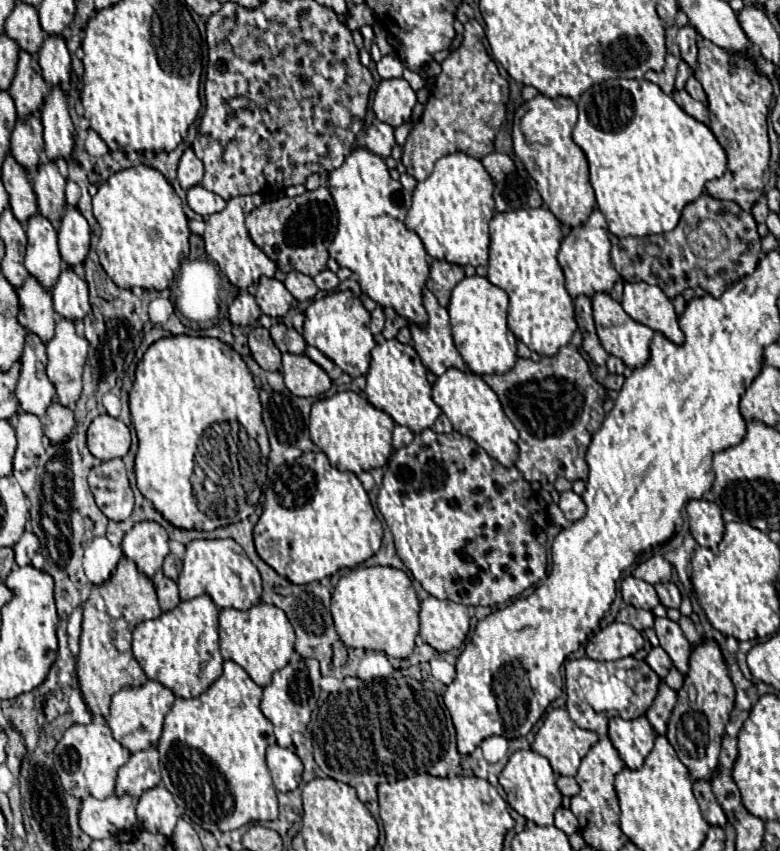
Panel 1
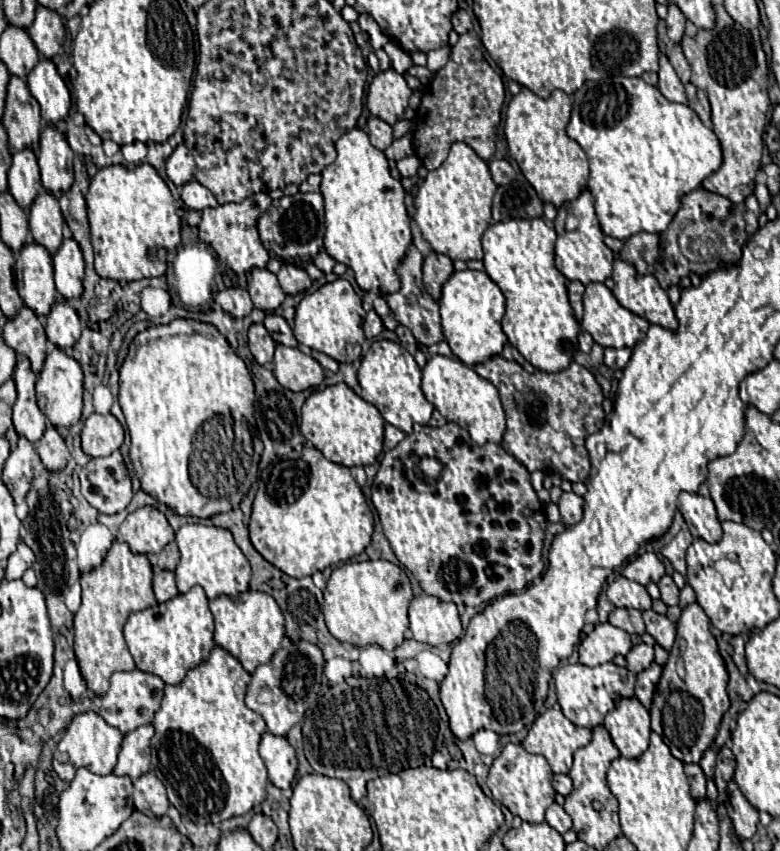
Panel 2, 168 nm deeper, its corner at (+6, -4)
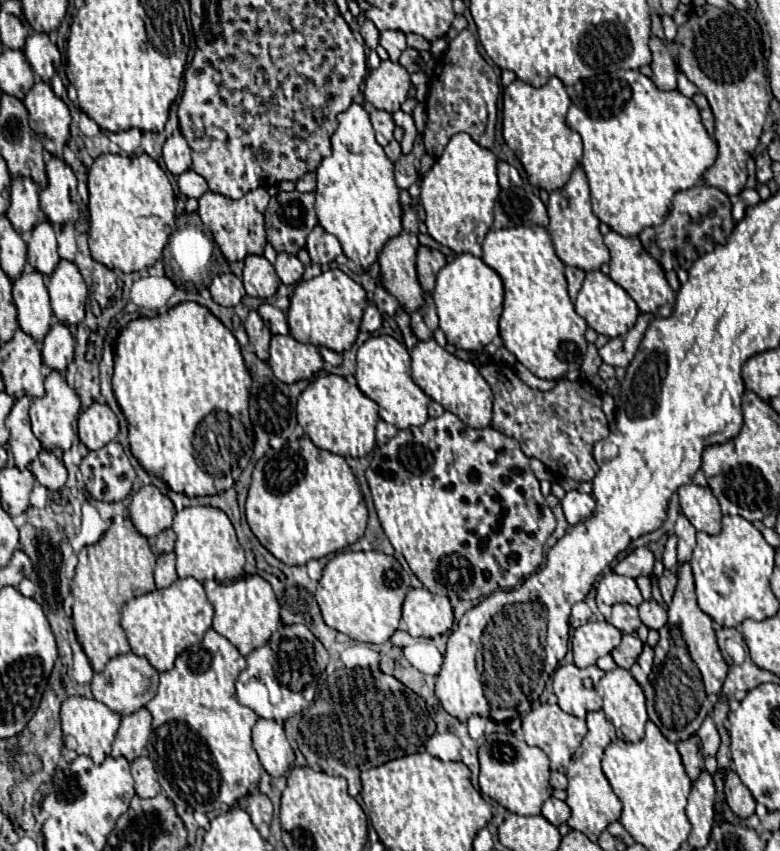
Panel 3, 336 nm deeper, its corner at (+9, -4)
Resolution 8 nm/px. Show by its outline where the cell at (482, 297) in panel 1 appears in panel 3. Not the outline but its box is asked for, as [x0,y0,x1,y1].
[431,252,503,352]

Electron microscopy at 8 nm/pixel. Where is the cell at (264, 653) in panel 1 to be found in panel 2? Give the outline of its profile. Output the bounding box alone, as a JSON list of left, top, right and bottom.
[210,592,284,674]

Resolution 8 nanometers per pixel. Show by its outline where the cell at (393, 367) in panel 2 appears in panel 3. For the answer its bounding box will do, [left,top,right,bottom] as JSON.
[355,336,431,428]

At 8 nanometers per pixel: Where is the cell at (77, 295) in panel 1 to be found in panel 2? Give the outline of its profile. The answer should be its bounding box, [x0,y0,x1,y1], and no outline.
[46,298,82,350]

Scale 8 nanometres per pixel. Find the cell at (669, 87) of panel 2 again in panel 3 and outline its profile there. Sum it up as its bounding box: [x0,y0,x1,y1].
[649,36,677,90]

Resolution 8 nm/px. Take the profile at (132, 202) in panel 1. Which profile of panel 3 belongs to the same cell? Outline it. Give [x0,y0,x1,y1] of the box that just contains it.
[89,152,175,272]

